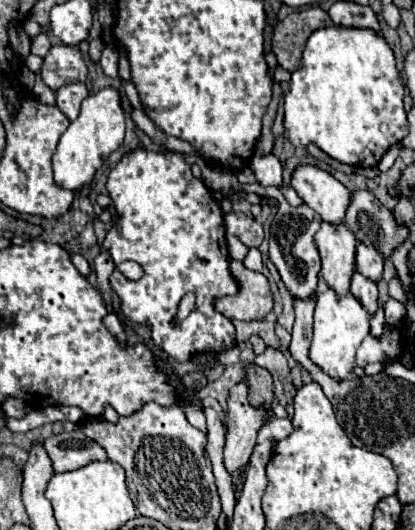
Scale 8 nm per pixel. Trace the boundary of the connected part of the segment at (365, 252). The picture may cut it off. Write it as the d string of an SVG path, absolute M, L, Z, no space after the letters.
M358 244L358 248L356 248L356 270L364 278L378 284L382 280L382 268L384 268L382 256L378 256L378 252L374 252L374 248L366 248L364 244Z

